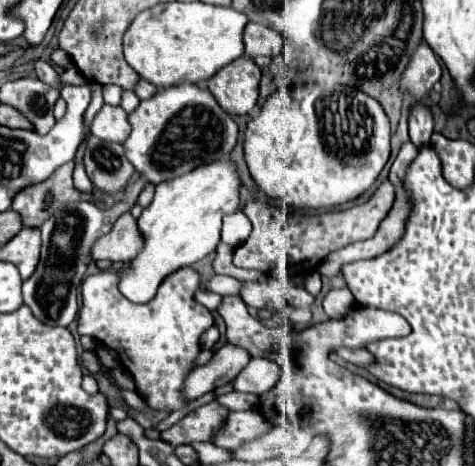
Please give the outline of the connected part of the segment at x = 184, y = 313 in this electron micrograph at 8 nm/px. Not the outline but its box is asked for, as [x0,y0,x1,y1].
[79,267,213,411]

